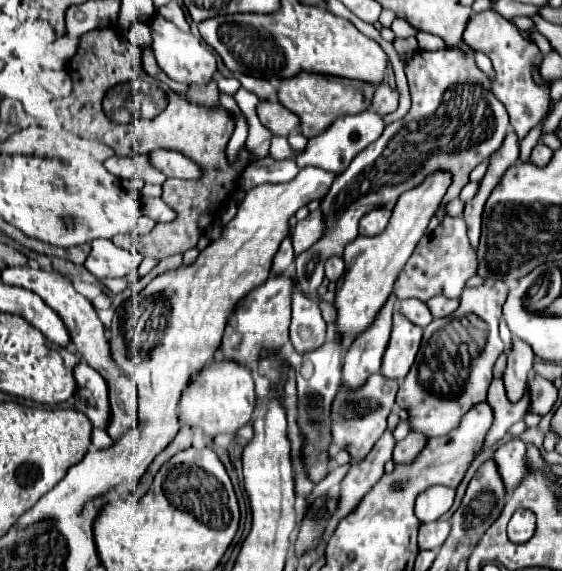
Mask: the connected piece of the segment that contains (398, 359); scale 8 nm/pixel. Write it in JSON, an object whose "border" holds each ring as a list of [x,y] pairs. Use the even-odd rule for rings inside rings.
{"border":[[[397,300],[395,312],[393,312],[393,330],[391,330],[387,350],[383,354],[383,364],[381,364],[381,374],[385,378],[401,380],[407,376],[411,364],[415,362],[421,334],[423,334],[423,328],[411,324],[399,312],[399,300]]]}

